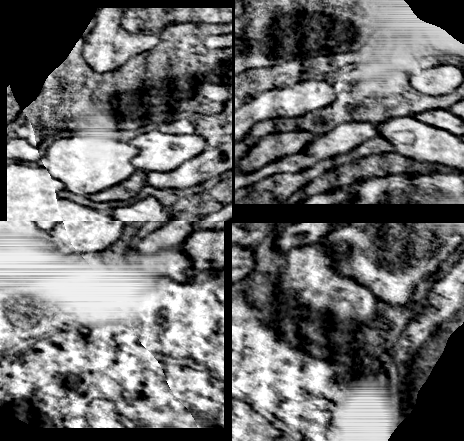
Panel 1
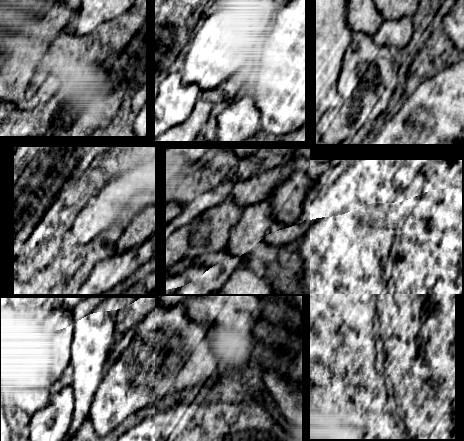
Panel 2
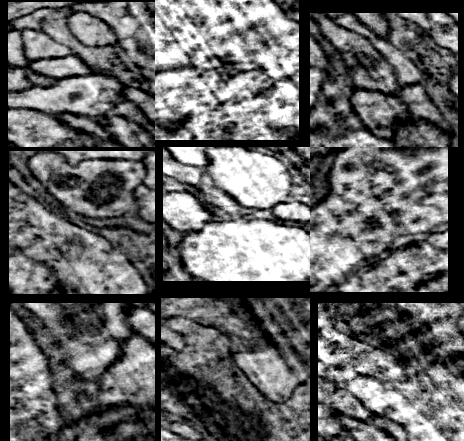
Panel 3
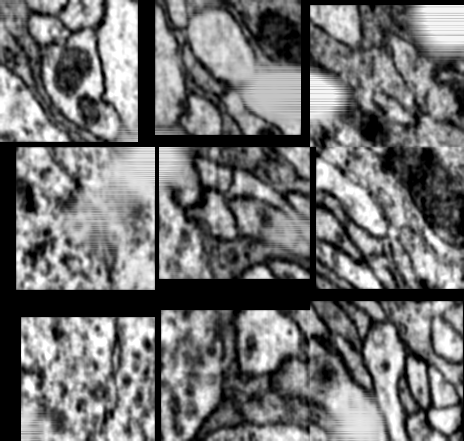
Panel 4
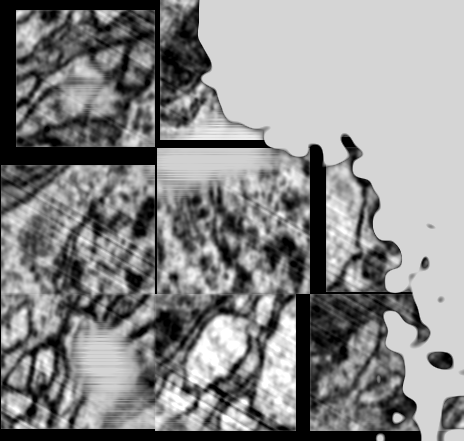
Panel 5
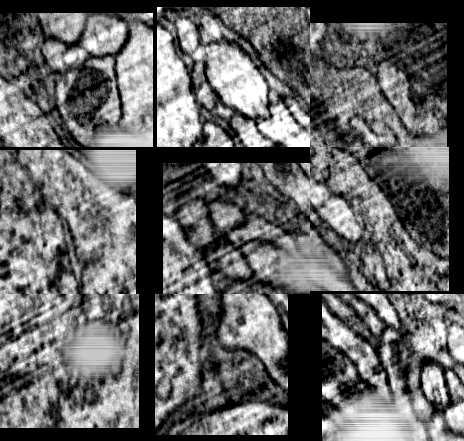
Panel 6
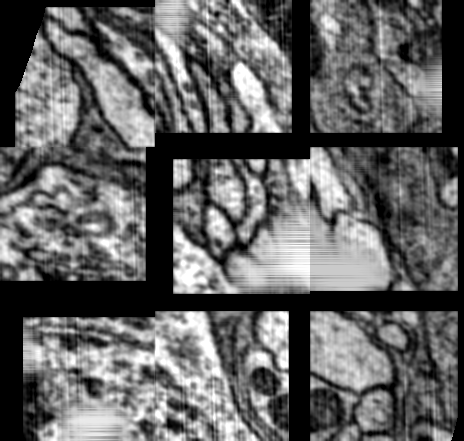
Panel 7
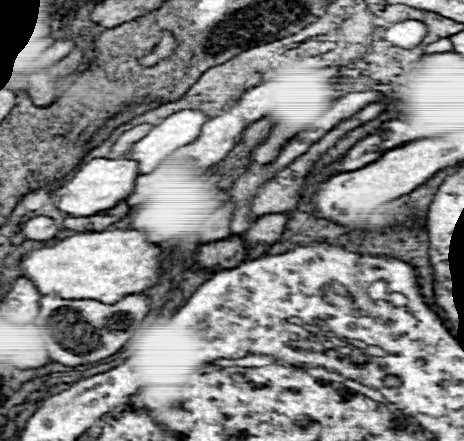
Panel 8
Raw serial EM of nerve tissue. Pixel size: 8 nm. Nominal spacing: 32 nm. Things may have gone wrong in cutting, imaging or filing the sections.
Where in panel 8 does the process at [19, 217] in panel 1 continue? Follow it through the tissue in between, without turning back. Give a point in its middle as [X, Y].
[107, 266]

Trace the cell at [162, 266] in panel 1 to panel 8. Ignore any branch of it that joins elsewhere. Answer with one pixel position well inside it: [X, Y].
[214, 256]

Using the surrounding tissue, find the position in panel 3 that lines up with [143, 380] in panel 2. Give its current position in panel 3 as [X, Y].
[60, 308]

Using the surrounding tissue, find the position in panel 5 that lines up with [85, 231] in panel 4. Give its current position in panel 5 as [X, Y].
[84, 254]

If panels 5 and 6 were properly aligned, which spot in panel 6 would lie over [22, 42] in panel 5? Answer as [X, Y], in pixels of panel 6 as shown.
[309, 195]

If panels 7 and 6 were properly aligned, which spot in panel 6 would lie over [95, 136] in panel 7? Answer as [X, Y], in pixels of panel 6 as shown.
[253, 385]

